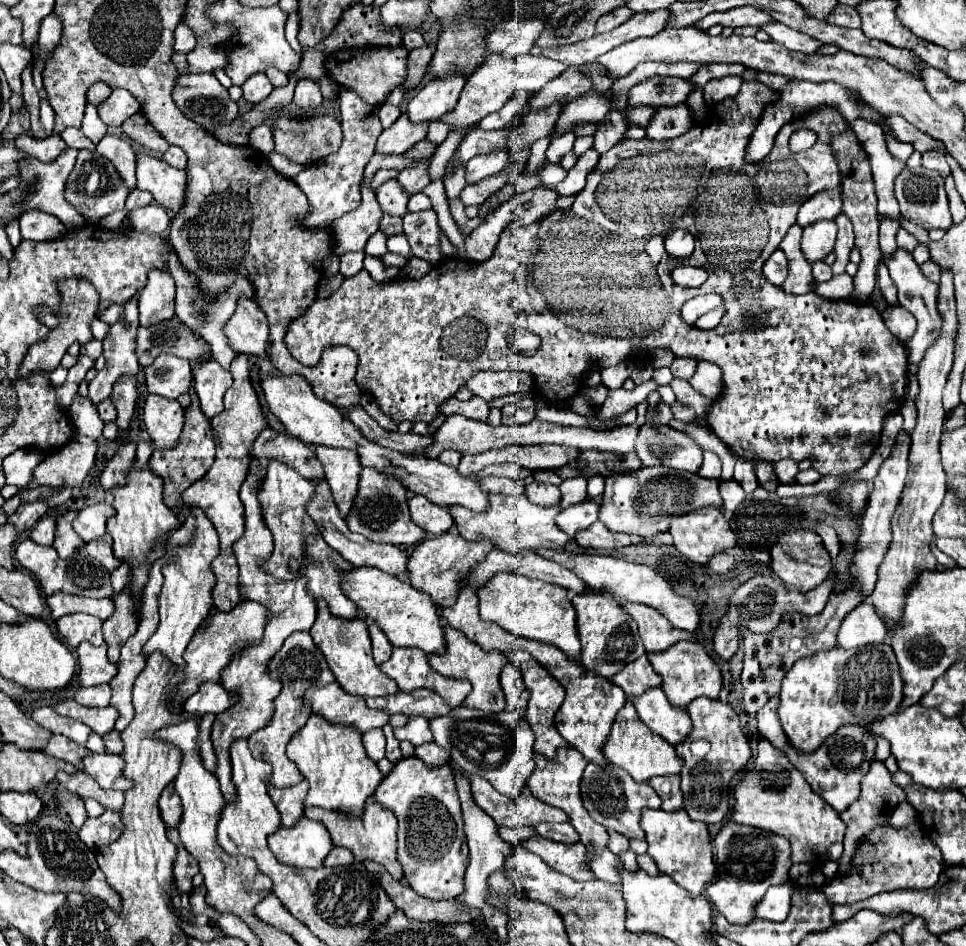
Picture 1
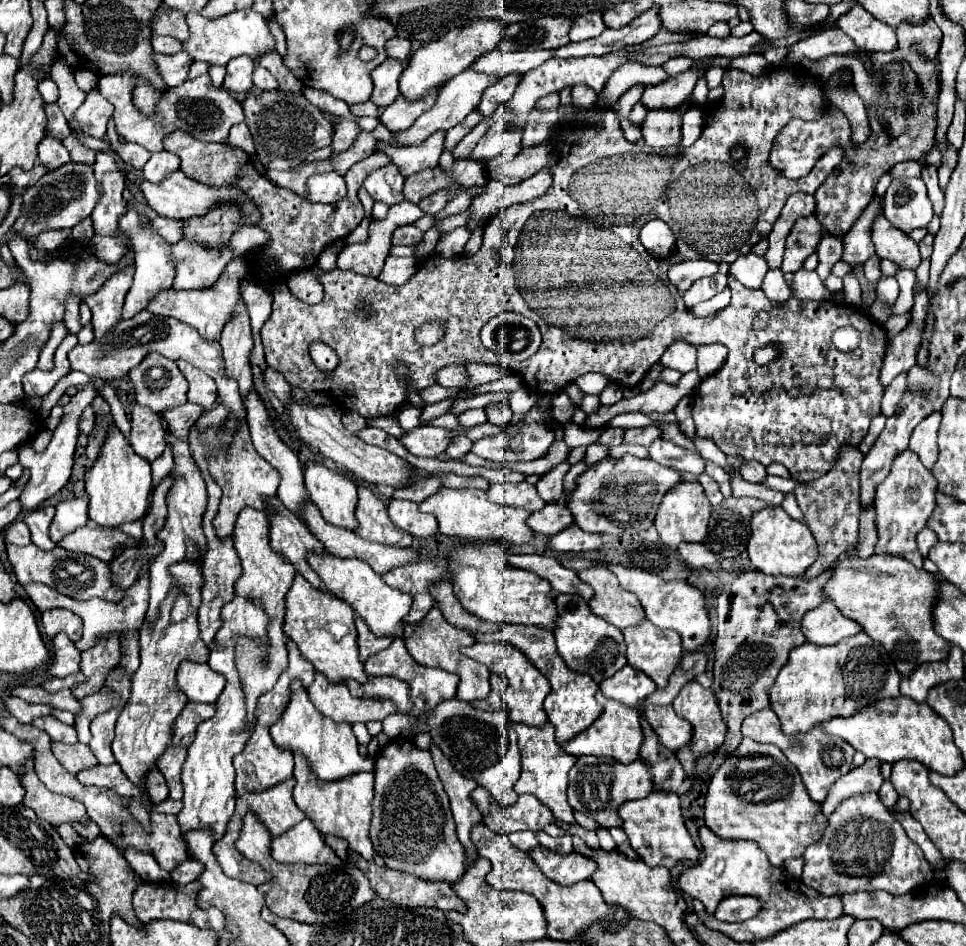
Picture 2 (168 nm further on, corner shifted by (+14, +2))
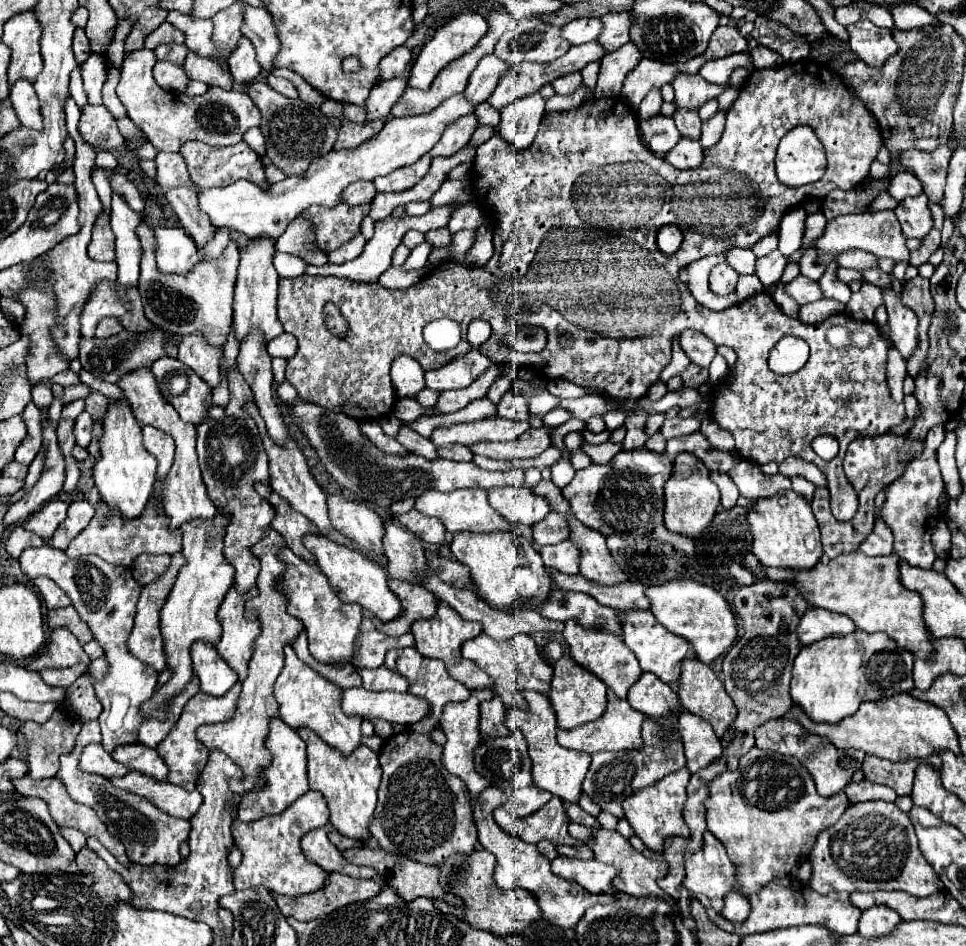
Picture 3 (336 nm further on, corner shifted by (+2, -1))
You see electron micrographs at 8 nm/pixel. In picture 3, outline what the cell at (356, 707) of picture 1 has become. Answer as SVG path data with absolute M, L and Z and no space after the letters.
M362 687L342 691L342 709L346 715L358 717L380 717L388 723L414 725L430 713L428 701L412 693L394 691L366 691Z

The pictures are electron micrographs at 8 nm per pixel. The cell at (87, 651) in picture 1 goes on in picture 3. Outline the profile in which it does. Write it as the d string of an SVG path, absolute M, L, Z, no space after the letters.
M58 627L50 633L48 643L44 649L28 663L28 669L40 671L46 667L72 667L74 663L90 665L90 657L84 653L84 649L78 645L76 637L68 633L68 629Z

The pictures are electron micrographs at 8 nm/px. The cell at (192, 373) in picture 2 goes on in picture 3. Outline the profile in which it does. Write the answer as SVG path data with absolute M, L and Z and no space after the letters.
M190 333L180 341L178 359L194 369L210 387L216 387L220 383L220 351L202 333Z

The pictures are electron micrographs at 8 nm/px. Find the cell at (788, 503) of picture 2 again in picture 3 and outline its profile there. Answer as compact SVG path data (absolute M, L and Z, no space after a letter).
M796 475L796 477L790 477L790 481L792 481L792 489L796 489L796 493L802 493L808 501L814 497L814 485L810 483L810 481L806 481L804 477L800 477L800 475Z

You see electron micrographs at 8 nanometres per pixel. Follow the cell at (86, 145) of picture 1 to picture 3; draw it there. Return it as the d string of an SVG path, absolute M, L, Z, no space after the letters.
M98 151L96 153L98 157L96 157L96 165L100 167L100 169L106 169L106 171L112 171L116 165L118 165L118 161L116 161L116 157L112 155L112 153L108 153L108 151Z

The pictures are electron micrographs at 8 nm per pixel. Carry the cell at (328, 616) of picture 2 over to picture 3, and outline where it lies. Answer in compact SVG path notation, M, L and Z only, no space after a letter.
M280 549L280 561L286 563L286 571L278 579L280 591L288 597L288 613L296 615L308 633L310 653L324 663L348 663L354 655L354 641L358 637L358 625L362 621L362 607L356 603L342 603L330 589L328 579L316 565L296 557L290 549Z

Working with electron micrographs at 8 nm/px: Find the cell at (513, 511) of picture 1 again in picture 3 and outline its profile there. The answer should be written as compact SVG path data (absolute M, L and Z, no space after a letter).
M428 489L424 495L416 497L414 509L418 509L424 515L438 517L446 531L458 533L458 531L472 531L472 533L492 533L492 531L512 531L514 527L500 517L490 505L488 505L488 495L484 489L456 489L450 493L442 493L436 489Z

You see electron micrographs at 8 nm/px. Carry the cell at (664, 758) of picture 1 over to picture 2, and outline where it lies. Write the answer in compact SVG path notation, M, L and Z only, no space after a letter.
M600 692L596 694L598 702L604 706L602 716L584 732L580 732L572 742L566 742L562 748L572 756L606 756L620 764L632 764L640 758L640 746L644 742L644 730L640 724L640 712L630 706L622 706L622 702L614 702L612 698L604 698Z

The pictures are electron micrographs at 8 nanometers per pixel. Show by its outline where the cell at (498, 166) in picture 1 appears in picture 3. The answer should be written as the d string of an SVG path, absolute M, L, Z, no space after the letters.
M532 93L506 105L500 115L500 135L516 149L526 149L536 137L540 117L544 117L544 99L540 93Z

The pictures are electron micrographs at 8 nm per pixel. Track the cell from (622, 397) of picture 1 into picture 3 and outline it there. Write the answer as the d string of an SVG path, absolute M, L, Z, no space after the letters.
M556 407L556 409L552 409L550 413L546 413L546 415L542 417L542 421L544 421L546 425L550 425L550 427L558 427L558 425L566 423L570 417L572 417L572 415L570 415L568 411L564 411L562 407Z

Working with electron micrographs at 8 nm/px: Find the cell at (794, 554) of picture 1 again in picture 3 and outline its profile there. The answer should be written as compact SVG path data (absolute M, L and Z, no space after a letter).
M778 491L772 497L762 497L748 507L746 521L752 531L752 553L764 567L782 569L812 569L822 557L818 523L810 503L796 491Z

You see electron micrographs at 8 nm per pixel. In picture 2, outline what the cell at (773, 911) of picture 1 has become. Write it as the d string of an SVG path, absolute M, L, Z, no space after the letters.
M730 896L720 902L720 910L716 910L716 918L724 922L742 922L754 918L762 910L762 900L752 896Z

